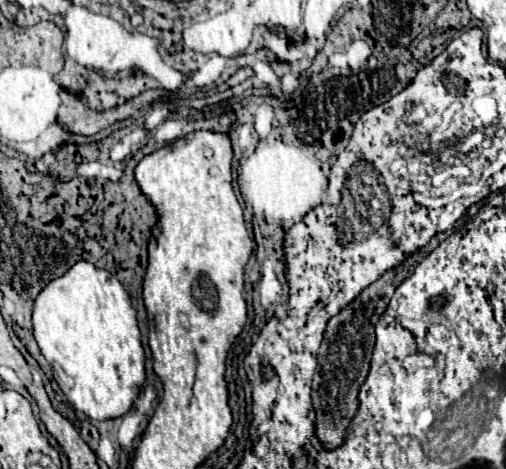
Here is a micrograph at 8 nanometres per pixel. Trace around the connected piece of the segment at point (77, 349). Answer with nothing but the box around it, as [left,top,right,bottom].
[33,263,145,421]

